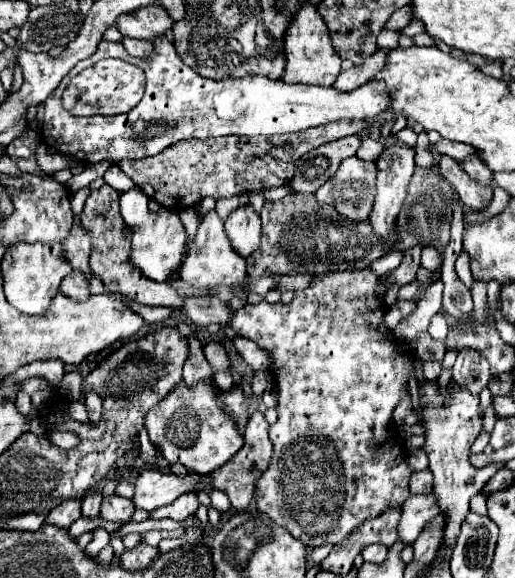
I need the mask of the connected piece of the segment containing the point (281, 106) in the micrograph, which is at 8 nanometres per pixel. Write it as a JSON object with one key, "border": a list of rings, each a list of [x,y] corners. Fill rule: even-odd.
{"border":[[[164,37],[152,41],[154,53],[148,59],[138,59],[126,53],[122,43],[102,41],[96,53],[90,59],[78,63],[60,87],[46,99],[46,123],[40,129],[42,141],[72,155],[80,163],[98,163],[108,161],[118,165],[122,159],[144,159],[156,155],[170,145],[184,139],[210,139],[222,135],[284,135],[310,127],[320,127],[340,119],[368,119],[384,111],[390,111],[392,99],[386,93],[384,81],[372,79],[356,91],[338,91],[334,87],[318,85],[290,85],[284,81],[270,81],[264,77],[242,77],[212,81],[198,77],[176,53],[174,45]],[[98,57],[120,57],[122,61],[134,63],[146,73],[146,93],[142,101],[130,111],[114,116],[74,116],[64,111],[60,97],[64,87],[76,77],[82,69],[94,65]]]}

